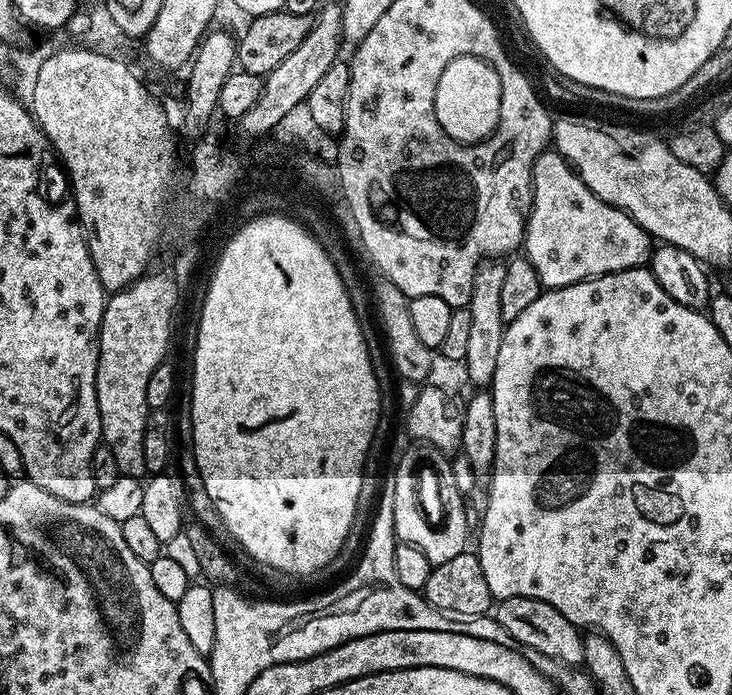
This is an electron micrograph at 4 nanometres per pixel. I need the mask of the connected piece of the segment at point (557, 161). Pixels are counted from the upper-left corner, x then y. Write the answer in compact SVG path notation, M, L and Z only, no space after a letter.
M545 150L534 162L532 171L532 210L528 214L528 226L524 229L523 251L534 266L541 285L545 289L561 288L577 284L580 280L593 280L611 272L627 268L639 268L649 263L654 251L653 237L638 226L629 212L602 202L580 181L571 164L555 150Z

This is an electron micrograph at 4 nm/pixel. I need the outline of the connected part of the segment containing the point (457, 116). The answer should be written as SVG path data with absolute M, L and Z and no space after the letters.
M460 55L446 64L435 91L435 117L448 137L464 144L476 143L491 135L500 114L501 80L492 65L472 55Z

